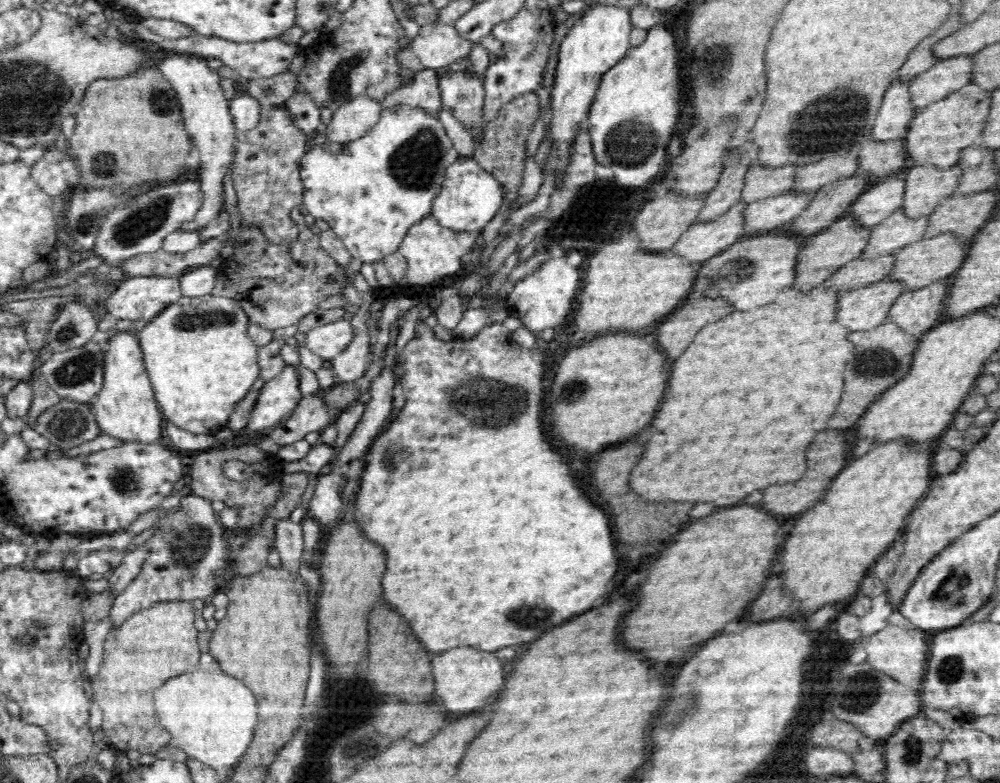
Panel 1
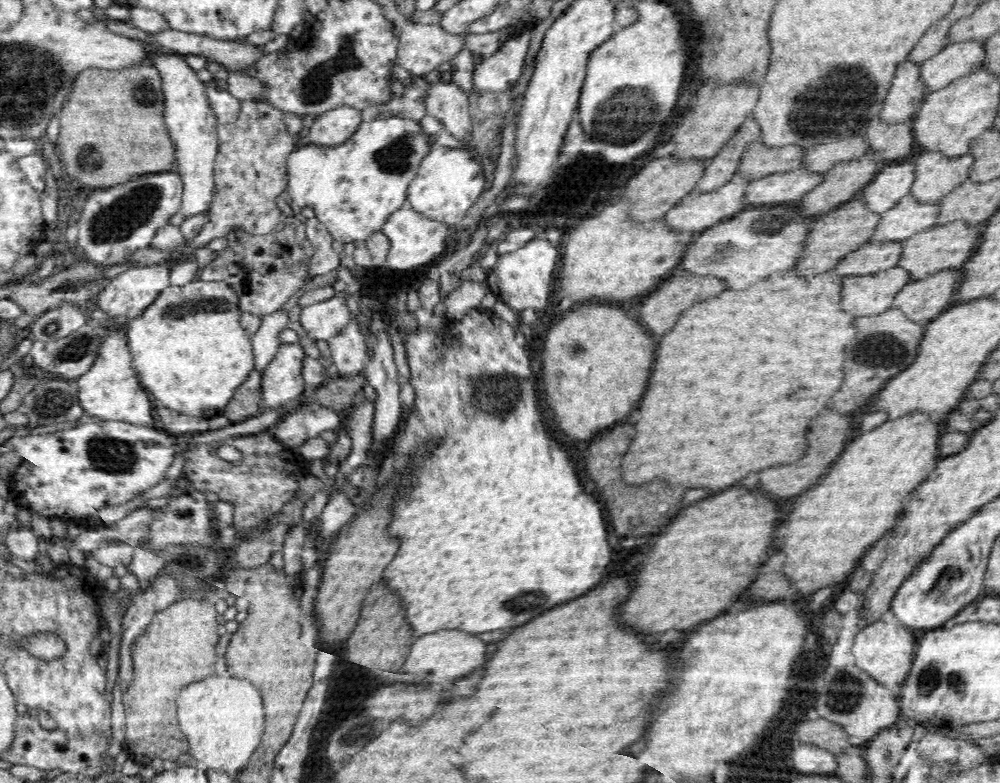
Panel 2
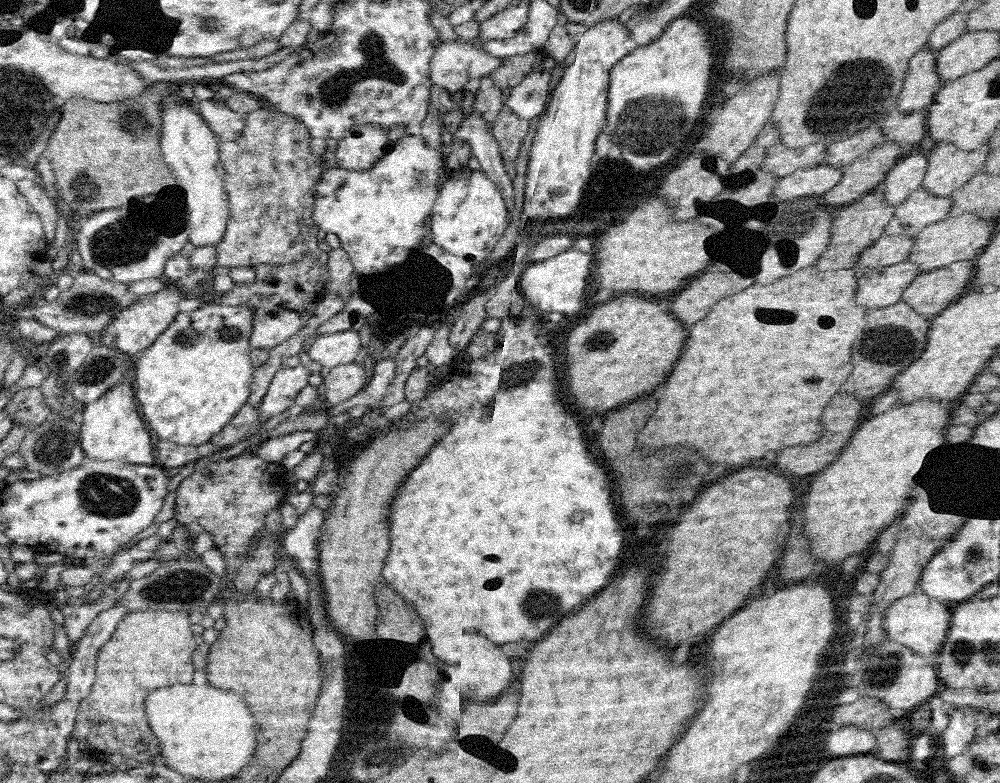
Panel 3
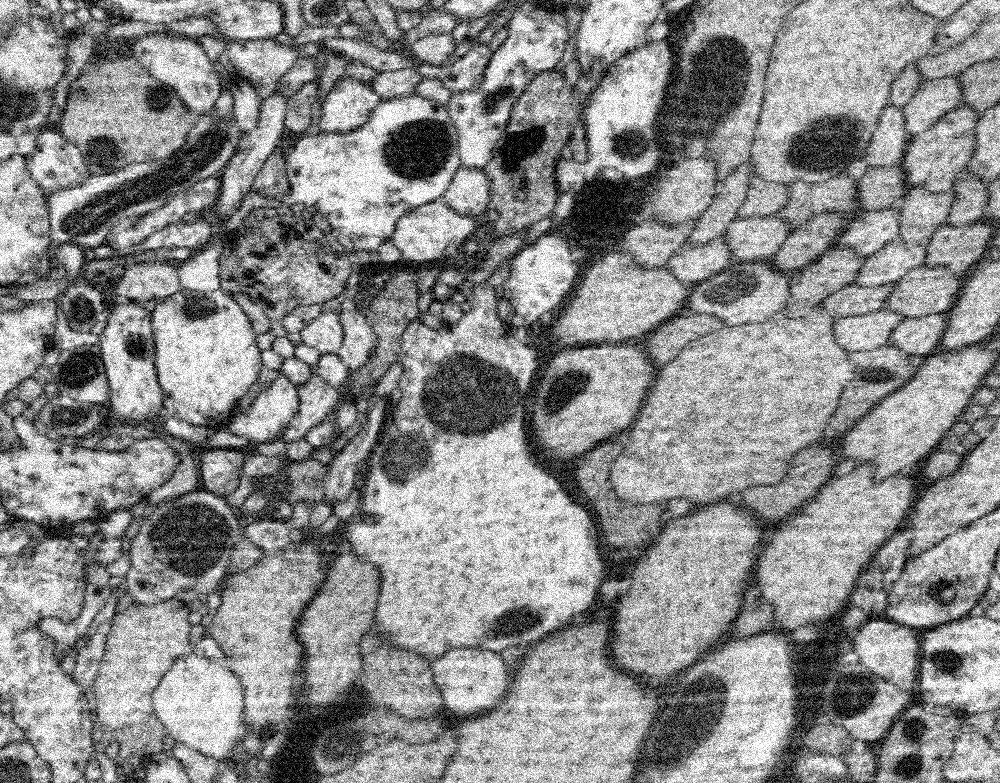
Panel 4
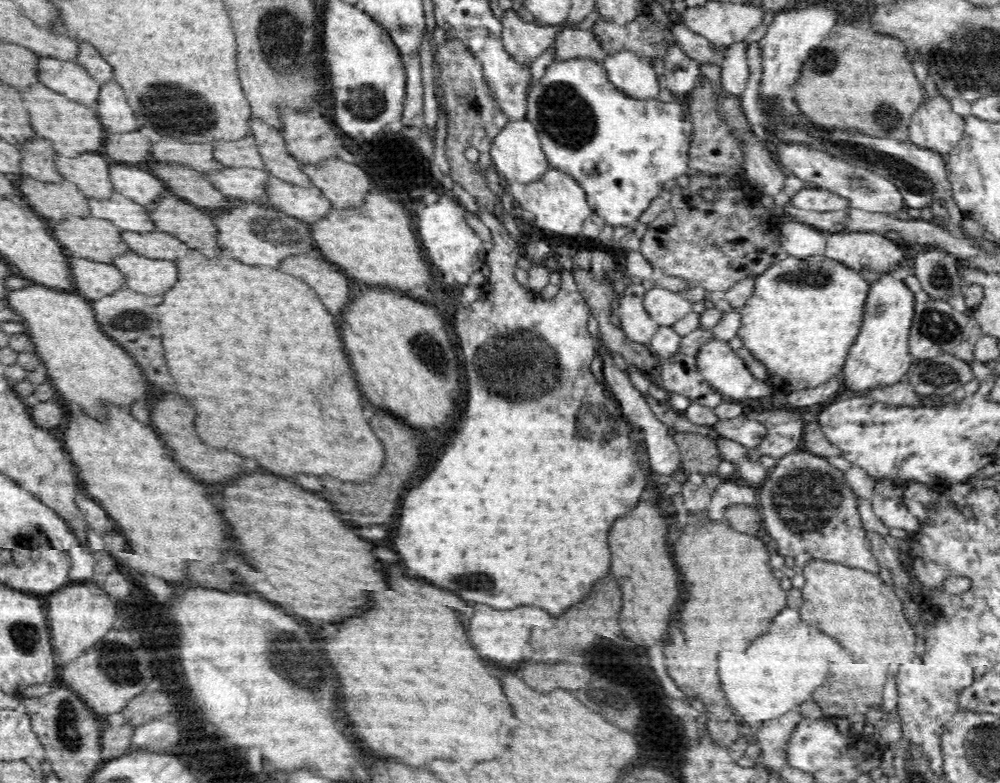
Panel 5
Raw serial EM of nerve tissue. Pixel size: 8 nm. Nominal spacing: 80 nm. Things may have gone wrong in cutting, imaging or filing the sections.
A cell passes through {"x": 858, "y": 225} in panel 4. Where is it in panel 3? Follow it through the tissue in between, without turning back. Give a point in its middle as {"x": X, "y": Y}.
{"x": 908, "y": 176}

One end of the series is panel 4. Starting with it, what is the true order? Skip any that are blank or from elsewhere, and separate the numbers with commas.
4, 5, 1, 2, 3

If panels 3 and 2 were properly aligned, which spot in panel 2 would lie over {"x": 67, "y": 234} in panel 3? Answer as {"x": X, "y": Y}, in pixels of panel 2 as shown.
{"x": 61, "y": 213}

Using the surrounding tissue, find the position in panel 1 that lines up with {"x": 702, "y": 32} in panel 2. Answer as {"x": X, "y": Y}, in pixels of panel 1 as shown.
{"x": 708, "y": 54}

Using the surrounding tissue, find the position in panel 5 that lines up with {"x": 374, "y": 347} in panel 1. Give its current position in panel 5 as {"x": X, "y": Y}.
{"x": 616, "y": 311}

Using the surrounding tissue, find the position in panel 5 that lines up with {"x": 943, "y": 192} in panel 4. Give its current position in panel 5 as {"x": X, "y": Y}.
{"x": 72, "y": 161}

